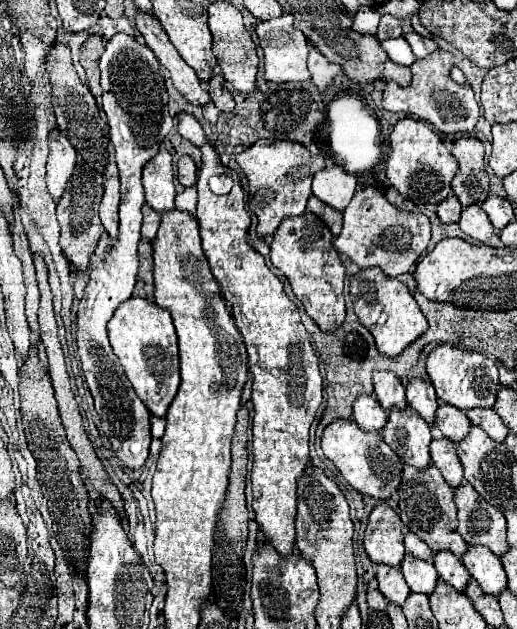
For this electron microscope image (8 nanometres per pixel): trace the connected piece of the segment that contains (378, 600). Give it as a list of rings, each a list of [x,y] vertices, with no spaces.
[[[375,578],[369,582],[369,588],[367,588],[367,604],[369,604],[371,608],[375,608],[375,610],[383,610],[383,608],[389,604],[387,598],[379,592]]]

